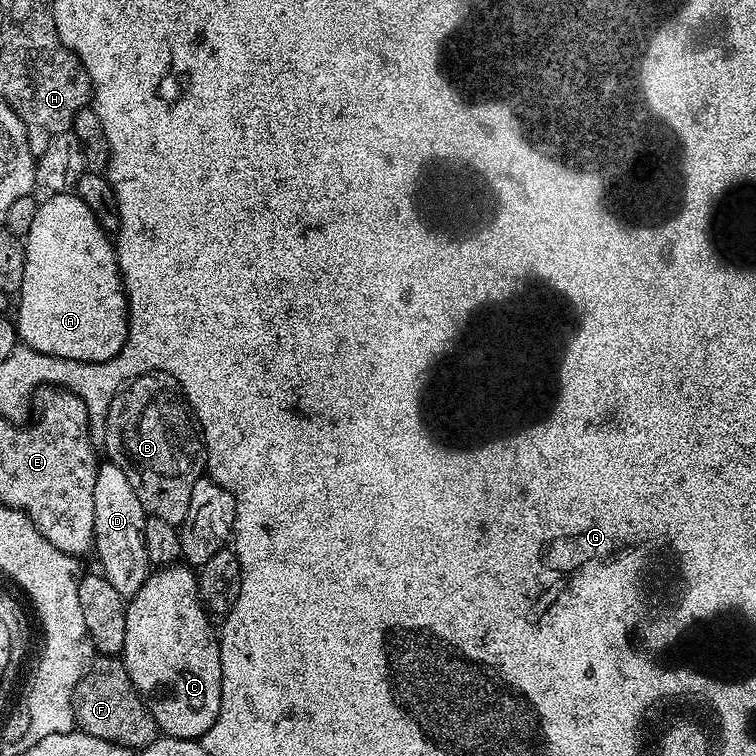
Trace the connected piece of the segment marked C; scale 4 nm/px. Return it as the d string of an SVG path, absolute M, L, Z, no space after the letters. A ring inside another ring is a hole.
M184 562L161 567L149 575L142 590L130 597L127 605L126 642L122 659L126 674L130 674L130 682L141 696L156 696L150 700L150 707L157 729L163 735L199 740L218 718L222 702L222 662L218 632L209 617L208 609L200 601L196 572Z

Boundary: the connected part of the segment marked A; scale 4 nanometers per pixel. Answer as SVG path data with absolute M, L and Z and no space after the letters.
M57 192L36 205L34 223L27 236L23 237L26 270L18 293L20 301L14 311L14 323L19 343L33 353L97 364L114 358L122 350L128 337L128 310L122 306L124 286L120 282L120 267L113 241L96 221L91 206L82 197L72 195L76 194Z

